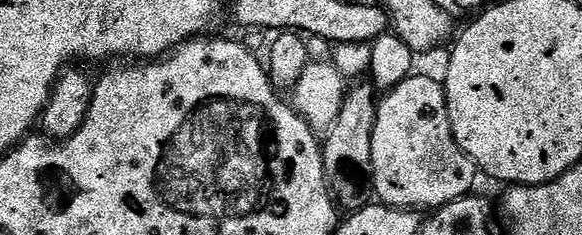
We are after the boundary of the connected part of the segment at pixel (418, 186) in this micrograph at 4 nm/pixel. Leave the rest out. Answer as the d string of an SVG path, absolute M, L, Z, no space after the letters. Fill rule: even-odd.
M415 73L396 84L381 95L378 103L378 115L372 132L372 179L377 201L384 206L393 206L395 210L415 212L433 212L440 206L446 206L457 198L467 197L474 186L476 167L474 162L460 149L454 139L452 124L446 107L446 87L434 78L425 78Z

